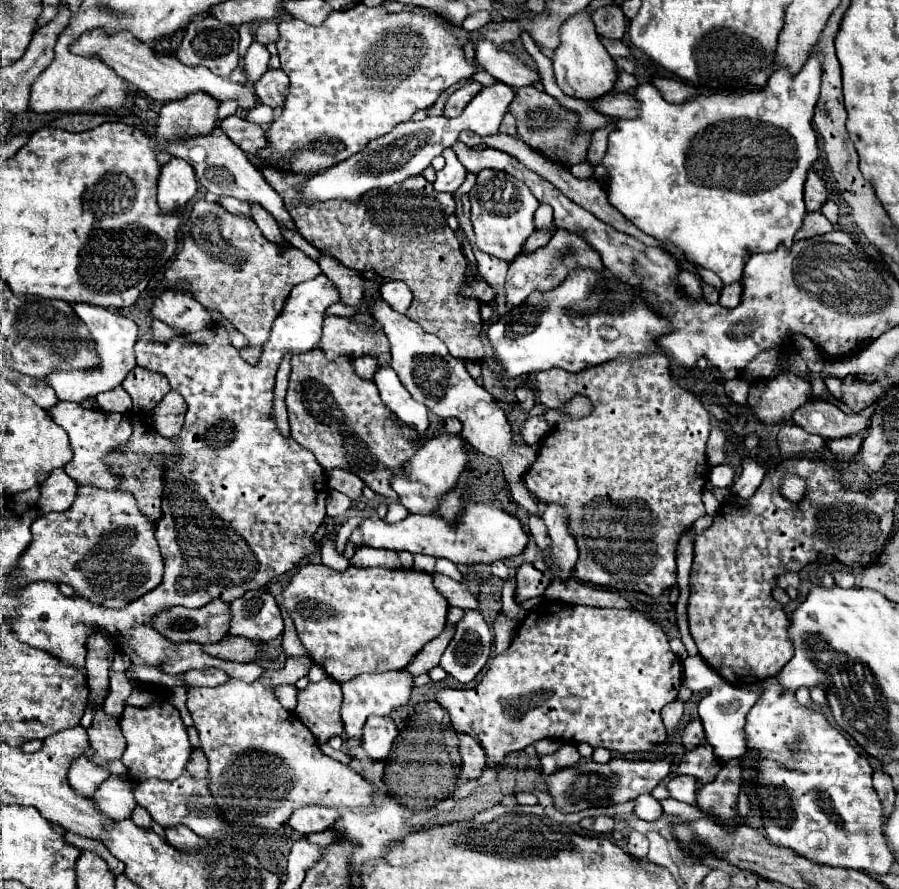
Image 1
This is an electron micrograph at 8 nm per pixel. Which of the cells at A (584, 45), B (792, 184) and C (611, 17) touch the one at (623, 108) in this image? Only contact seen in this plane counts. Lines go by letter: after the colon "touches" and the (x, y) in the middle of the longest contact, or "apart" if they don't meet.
A: touches (599, 96)
B: touches (636, 110)
C: apart

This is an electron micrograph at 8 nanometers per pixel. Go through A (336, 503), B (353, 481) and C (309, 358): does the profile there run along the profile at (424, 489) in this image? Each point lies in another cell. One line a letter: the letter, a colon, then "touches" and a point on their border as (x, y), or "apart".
A: apart
B: apart
C: touches (399, 471)

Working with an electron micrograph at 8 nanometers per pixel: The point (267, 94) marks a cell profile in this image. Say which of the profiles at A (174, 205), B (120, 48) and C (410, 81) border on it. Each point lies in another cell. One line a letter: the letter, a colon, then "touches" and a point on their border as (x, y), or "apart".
A: apart
B: touches (254, 93)
C: touches (288, 86)

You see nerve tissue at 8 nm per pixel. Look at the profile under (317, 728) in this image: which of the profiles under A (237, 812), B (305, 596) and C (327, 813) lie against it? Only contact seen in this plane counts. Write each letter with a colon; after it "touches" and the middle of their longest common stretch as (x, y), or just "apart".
A: touches (306, 727)
B: touches (334, 679)
C: apart

